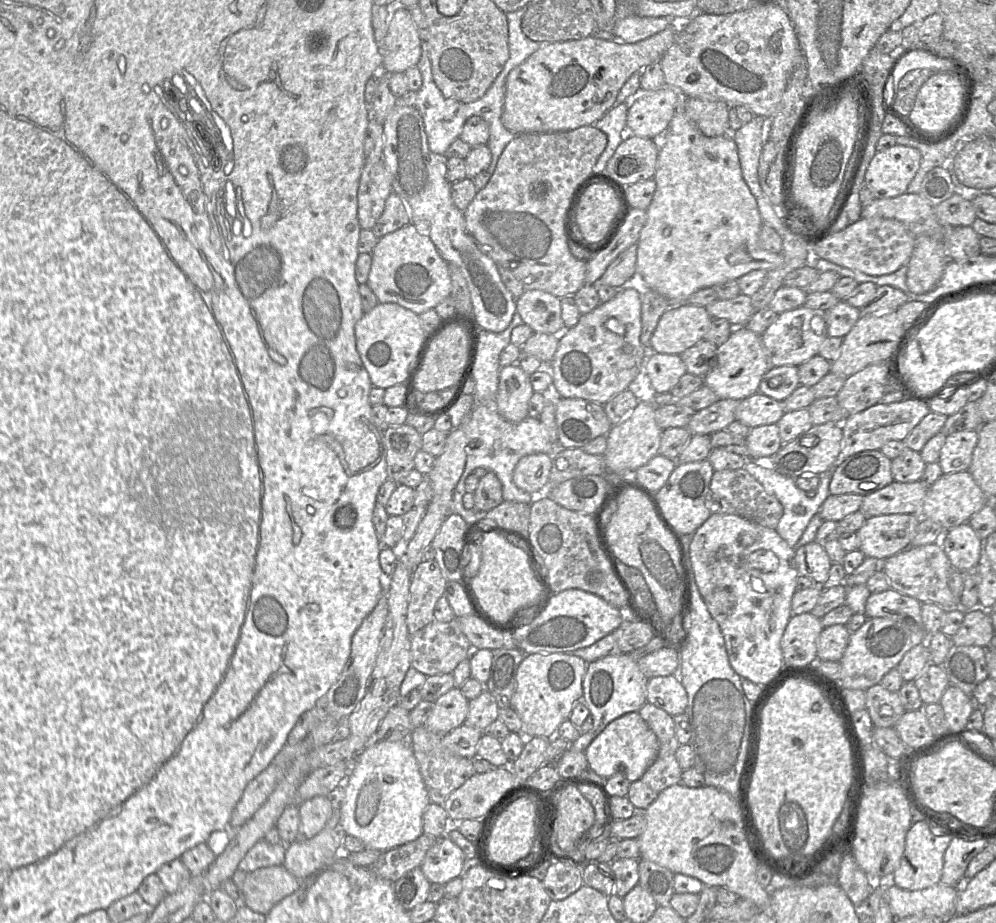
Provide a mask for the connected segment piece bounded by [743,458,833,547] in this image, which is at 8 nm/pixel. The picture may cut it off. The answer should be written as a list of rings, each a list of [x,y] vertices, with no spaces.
[[[745,458],[743,468],[763,485],[766,492],[775,496],[782,504],[783,515],[779,520],[776,531],[790,547],[795,547],[812,517],[819,512],[822,504],[830,495],[829,485],[833,469],[829,469],[819,475],[820,481],[816,490],[816,495],[814,497],[808,497],[805,491],[796,486],[795,479],[780,474],[766,461],[756,461],[751,458]]]

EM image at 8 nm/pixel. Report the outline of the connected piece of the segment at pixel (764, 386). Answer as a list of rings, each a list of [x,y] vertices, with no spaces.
[[[774,366],[764,374],[758,391],[772,399],[783,402],[799,385],[798,367]]]

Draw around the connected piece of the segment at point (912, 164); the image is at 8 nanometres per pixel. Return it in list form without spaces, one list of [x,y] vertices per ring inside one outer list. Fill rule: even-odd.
[[[899,145],[876,151],[864,176],[874,198],[891,198],[906,193],[921,162],[917,148]]]

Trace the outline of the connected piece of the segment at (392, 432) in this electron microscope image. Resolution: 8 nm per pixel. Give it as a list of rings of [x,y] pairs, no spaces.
[[[404,423],[400,426],[389,426],[384,431],[384,442],[388,479],[402,484],[403,479],[415,468],[415,456],[422,450],[422,435],[414,427]]]

